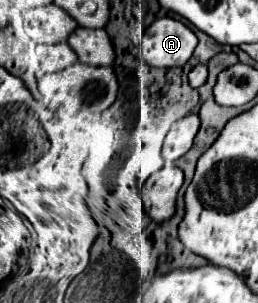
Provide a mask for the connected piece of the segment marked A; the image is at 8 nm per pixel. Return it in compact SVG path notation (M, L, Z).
M160 18L144 32L140 54L150 66L156 68L184 66L196 44L196 34L186 24L174 18Z

